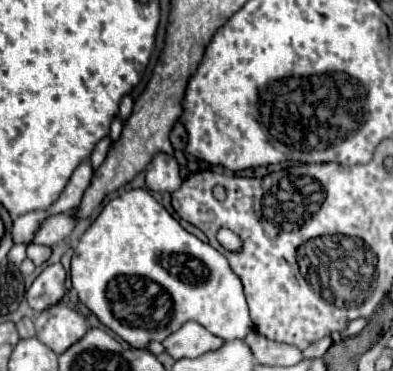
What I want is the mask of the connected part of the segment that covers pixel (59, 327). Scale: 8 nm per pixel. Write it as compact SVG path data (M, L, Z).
M58 303L42 311L34 319L34 325L36 325L38 339L46 347L50 347L56 355L64 353L70 345L80 341L88 331L86 319L78 311L66 307L64 303Z

